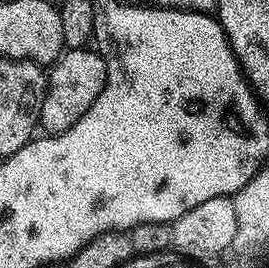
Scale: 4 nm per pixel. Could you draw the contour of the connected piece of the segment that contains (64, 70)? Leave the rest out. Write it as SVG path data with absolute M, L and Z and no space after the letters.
M89 46L72 47L63 50L48 71L46 92L42 98L40 127L41 130L44 129L43 132L52 135L59 135L72 129L72 125L76 125L76 121L80 121L80 117L88 113L88 109L96 101L96 97L100 97L106 84L104 57L100 57L97 50Z

